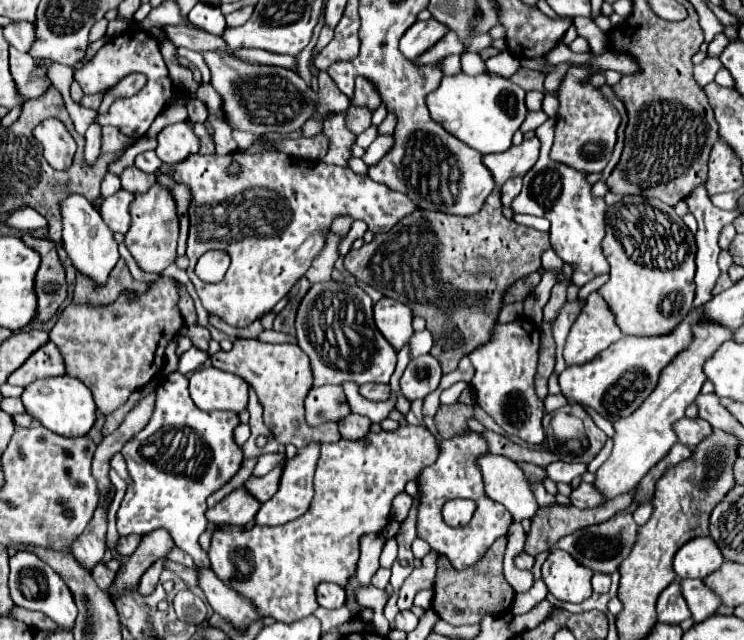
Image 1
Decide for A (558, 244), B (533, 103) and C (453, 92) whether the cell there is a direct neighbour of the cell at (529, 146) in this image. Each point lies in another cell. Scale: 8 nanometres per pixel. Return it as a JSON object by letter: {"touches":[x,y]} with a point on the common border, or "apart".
{"A":{"touches":[537,157]},"B":"apart","C":{"touches":[497,152]}}

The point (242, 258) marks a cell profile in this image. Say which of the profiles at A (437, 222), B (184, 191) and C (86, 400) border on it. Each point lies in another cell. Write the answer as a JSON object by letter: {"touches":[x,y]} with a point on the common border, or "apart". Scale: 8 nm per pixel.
{"A":{"touches":[396,224]},"B":{"touches":[188,211]},"C":"apart"}

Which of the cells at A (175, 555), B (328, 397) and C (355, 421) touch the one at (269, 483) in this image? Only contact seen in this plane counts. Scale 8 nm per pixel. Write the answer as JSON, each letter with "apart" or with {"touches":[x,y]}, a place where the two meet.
{"A":"apart","B":"apart","C":"apart"}

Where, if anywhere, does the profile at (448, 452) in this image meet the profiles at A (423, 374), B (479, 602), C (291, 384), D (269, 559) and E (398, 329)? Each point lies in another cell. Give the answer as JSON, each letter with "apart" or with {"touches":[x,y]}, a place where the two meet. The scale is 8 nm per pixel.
{"A":"apart","B":{"touches":[474,562]},"C":"apart","D":{"touches":[432,464]},"E":"apart"}

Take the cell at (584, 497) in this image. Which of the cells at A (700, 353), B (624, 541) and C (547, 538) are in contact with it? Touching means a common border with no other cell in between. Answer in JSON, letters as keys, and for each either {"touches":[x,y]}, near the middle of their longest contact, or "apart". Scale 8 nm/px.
{"A":{"touches":[598,491]},"B":"apart","C":{"touches":[589,507]}}

